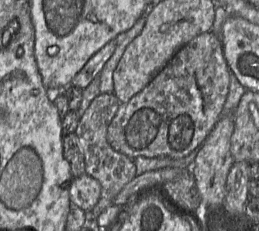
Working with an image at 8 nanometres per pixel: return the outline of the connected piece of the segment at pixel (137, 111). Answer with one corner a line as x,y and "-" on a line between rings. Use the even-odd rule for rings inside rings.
212,31
199,34
181,47
143,90
128,102
120,104
107,129
109,144
131,159
138,156
182,158
189,155
198,150
223,115
229,80
229,67
223,54
220,36

